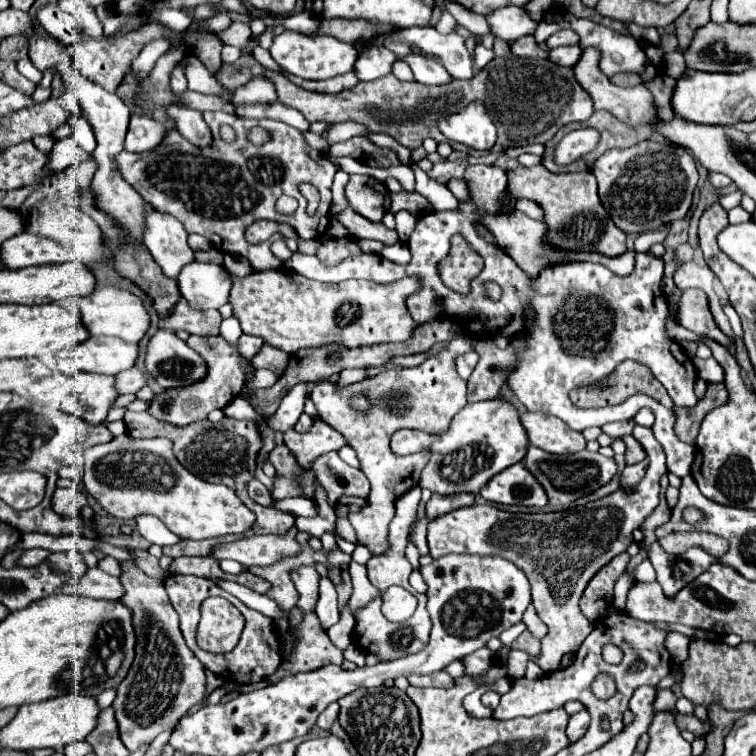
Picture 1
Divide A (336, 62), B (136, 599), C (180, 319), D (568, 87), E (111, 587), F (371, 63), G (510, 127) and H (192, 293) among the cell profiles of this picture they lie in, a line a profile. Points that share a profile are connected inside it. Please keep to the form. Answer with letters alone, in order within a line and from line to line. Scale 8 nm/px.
A
B
C
D G
E
F
H

